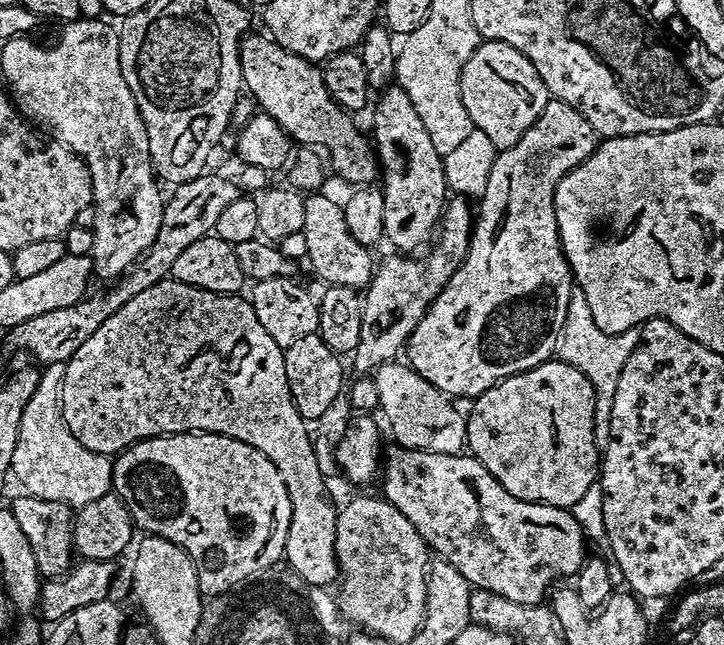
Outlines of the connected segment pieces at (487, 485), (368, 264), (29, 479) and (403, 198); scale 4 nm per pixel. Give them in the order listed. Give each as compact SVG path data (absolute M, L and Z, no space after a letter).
M392 446L389 452L387 449L382 464L382 480L383 476L383 499L406 514L410 526L418 530L429 549L439 559L450 562L450 566L454 566L473 589L492 591L495 596L518 604L543 605L550 589L560 582L555 580L563 576L575 577L584 565L584 528L571 516L573 513L569 509L514 498L514 494L507 492L498 478L494 478L494 474L490 474L490 470L471 454L434 454Z
M323 191L305 195L306 222L305 229L308 233L307 263L312 263L316 276L324 280L325 285L337 284L338 286L350 286L357 290L367 289L372 281L374 271L373 253L354 234L350 234L350 226L346 226L346 214L338 199L331 200L324 196Z
M54 362L41 369L38 386L22 410L10 472L29 496L82 507L111 493L113 459L87 450L66 426L60 401L65 366L66 362Z
M397 82L388 85L375 97L376 117L372 120L372 132L374 137L374 150L378 155L378 164L382 169L382 191L386 202L386 226L384 235L387 243L392 243L397 253L416 254L419 248L427 249L433 243L440 227L440 221L444 214L444 206L450 199L450 189L446 182L444 173L444 157L438 154L437 147L434 146L433 139L430 138L429 131L421 115L418 114L414 101L410 94Z

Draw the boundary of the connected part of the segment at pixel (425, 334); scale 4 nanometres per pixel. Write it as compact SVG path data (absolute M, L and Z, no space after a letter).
M549 99L548 105L544 107L538 118L538 122L534 122L534 126L530 126L530 130L526 130L526 134L522 134L522 138L518 142L514 142L514 146L495 153L496 161L491 161L488 169L486 190L479 197L480 208L478 204L478 215L474 220L468 256L460 263L460 269L453 274L448 285L437 294L436 300L428 308L428 313L422 318L422 322L418 322L418 326L412 332L412 336L408 339L406 345L407 363L411 364L415 372L422 374L422 378L426 378L426 382L430 382L435 388L442 390L445 396L449 398L481 396L482 393L490 390L500 381L522 374L539 364L544 364L557 355L560 338L564 334L566 318L572 301L574 277L572 267L568 265L568 259L564 253L564 246L560 241L560 227L556 221L556 188L566 178L566 174L570 174L581 162L590 158L590 154L596 148L597 143L598 137L594 126L590 126L590 122L586 122L586 118L582 118L582 114L578 114L578 110L574 110L574 106L570 106L561 100Z

